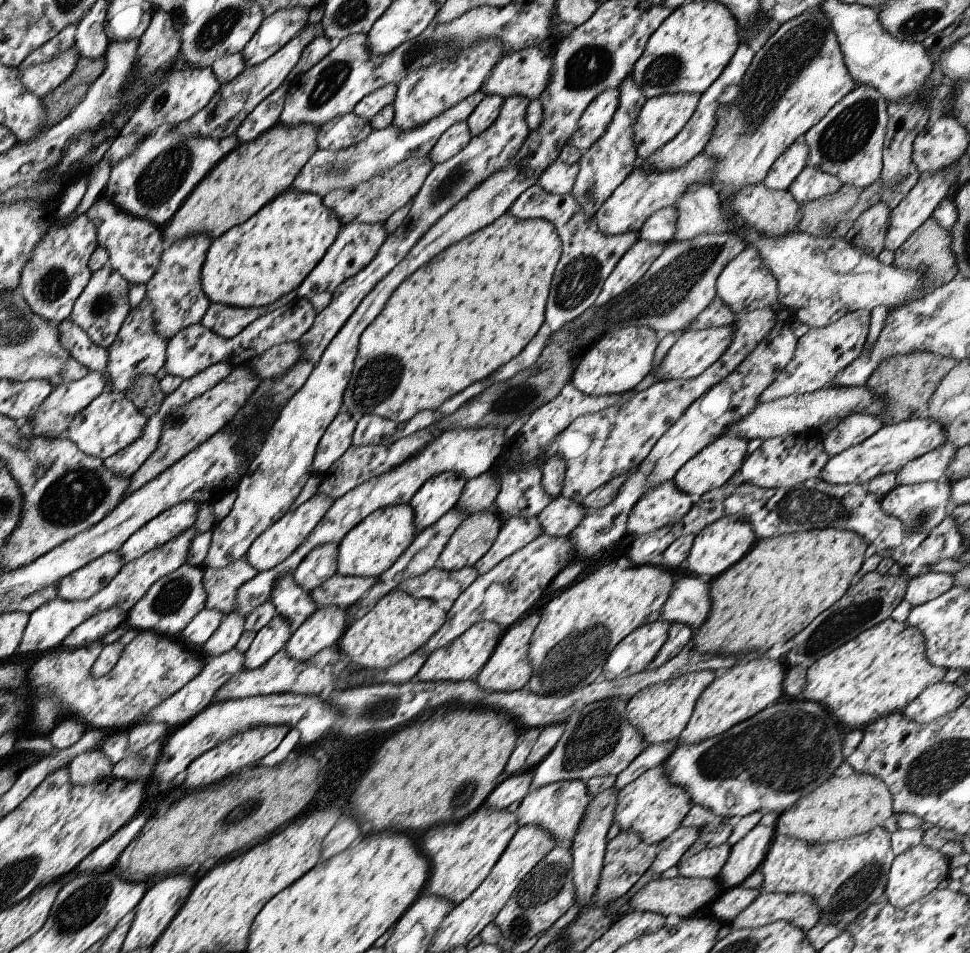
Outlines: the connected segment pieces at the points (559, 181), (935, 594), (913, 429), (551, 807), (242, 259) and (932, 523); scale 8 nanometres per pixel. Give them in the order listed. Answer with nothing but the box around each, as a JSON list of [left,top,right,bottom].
[[538,160,579,195],[904,571,953,607],[818,417,947,485],[516,779,591,846],[201,189,341,308],[881,480,951,532]]

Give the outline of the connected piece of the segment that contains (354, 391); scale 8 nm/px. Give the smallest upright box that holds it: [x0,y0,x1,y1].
[342,212,562,422]

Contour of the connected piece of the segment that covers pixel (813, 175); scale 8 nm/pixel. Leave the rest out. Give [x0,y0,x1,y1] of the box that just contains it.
[789,164,842,204]

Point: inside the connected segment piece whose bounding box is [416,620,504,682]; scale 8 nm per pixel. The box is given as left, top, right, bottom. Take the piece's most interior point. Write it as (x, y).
(463, 658)

